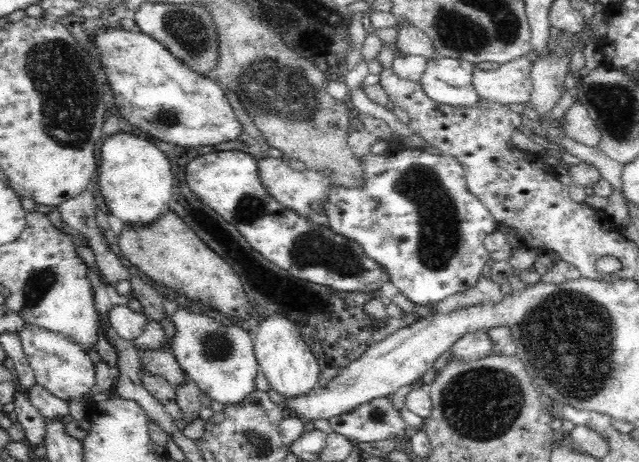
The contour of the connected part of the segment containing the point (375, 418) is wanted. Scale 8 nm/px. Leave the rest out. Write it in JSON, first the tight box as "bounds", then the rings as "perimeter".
{"bounds":[328,396,408,442],"perimeter":[[[391,396],[374,398],[374,400],[355,408],[352,412],[328,419],[328,422],[334,432],[355,442],[378,442],[396,439],[405,432],[408,426],[402,419],[399,409],[392,404]]]}

